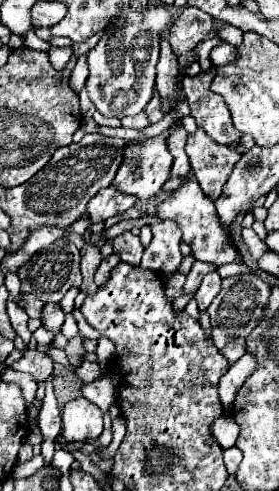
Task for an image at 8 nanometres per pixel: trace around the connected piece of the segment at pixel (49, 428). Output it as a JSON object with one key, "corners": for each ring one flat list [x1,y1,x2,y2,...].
{"corners":[[48,377,46,379,46,397,44,397,44,403,42,403,42,409,40,409,40,417,38,417,38,427,40,427,42,435,44,435,44,443,42,443,44,467,50,467,52,465,52,455,56,451,54,439,60,433,60,429,62,429,60,419,62,417,60,417,60,407,58,407,56,397,54,397,52,377]]}

